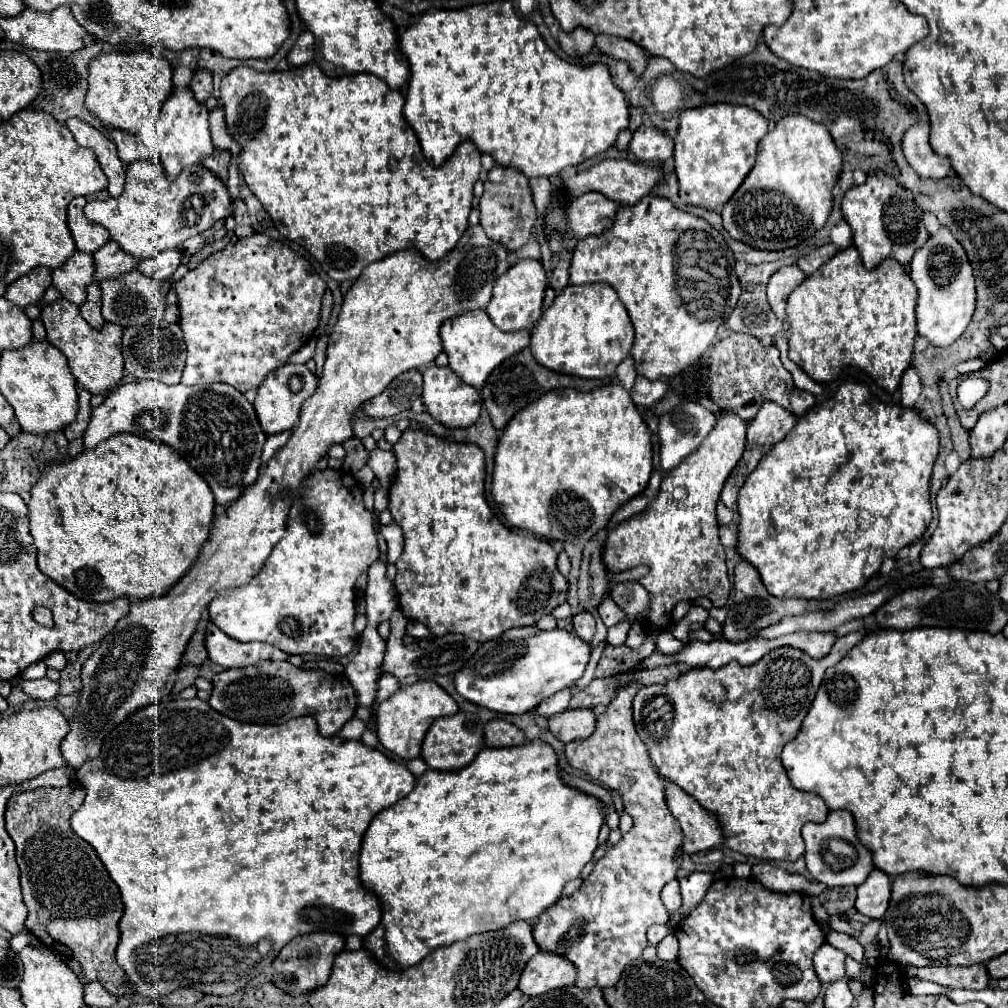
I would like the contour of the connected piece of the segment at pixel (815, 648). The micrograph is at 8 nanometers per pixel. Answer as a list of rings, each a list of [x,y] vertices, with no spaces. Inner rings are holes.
[[[792,633],[786,637],[780,637],[780,645],[798,647],[814,659],[822,659],[830,651],[834,641],[836,641],[834,633]]]

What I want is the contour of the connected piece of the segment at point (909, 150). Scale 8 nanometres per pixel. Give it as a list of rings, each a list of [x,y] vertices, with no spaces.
[[[920,121],[906,131],[902,139],[902,149],[910,167],[924,179],[944,179],[952,173],[950,159],[938,155],[930,147],[928,121]]]

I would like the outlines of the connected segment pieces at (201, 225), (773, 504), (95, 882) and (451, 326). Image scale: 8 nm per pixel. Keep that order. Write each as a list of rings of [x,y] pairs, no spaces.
[[[142,159],[130,163],[126,169],[126,185],[118,197],[106,201],[90,201],[84,207],[84,215],[102,227],[106,227],[112,239],[130,255],[144,261],[164,249],[180,247],[186,241],[186,229],[200,233],[210,229],[216,221],[230,215],[232,197],[226,183],[216,179],[204,165],[184,167],[184,171],[170,181],[164,175],[160,163]]]
[[[846,379],[838,387],[834,397],[826,399],[820,405],[814,405],[812,411],[808,411],[804,417],[798,419],[796,427],[780,443],[776,443],[768,451],[768,455],[764,455],[764,459],[760,459],[760,463],[756,465],[756,471],[752,475],[748,475],[748,479],[740,487],[740,493],[738,493],[738,513],[740,513],[738,553],[740,553],[740,557],[744,557],[750,565],[754,565],[758,569],[766,589],[776,597],[828,599],[828,597],[864,587],[864,583],[880,569],[884,559],[896,557],[904,545],[914,543],[928,529],[928,525],[932,521],[930,477],[932,477],[934,461],[938,457],[938,449],[940,449],[938,429],[930,421],[922,419],[916,409],[880,403],[864,383]]]
[[[72,781],[66,787],[38,787],[32,791],[22,791],[12,795],[6,805],[6,831],[16,845],[16,861],[20,867],[20,883],[24,893],[24,903],[28,907],[26,927],[54,953],[62,957],[74,957],[84,969],[88,981],[98,981],[114,997],[134,995],[136,989],[128,983],[128,975],[116,961],[116,947],[120,941],[120,919],[124,915],[124,905],[116,883],[110,879],[106,867],[98,859],[96,851],[80,839],[70,827],[70,815],[80,809],[84,801],[84,787]]]
[[[484,309],[476,311],[464,311],[458,317],[452,317],[440,325],[440,339],[442,339],[442,349],[448,355],[448,365],[452,371],[468,385],[482,389],[486,377],[490,371],[500,365],[504,359],[510,355],[522,351],[530,343],[530,331],[500,331],[486,315]]]

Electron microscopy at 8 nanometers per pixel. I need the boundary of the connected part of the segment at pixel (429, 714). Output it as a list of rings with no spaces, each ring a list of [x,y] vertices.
[[[418,681],[410,687],[400,687],[390,699],[382,701],[376,713],[380,743],[402,759],[420,757],[420,745],[430,723],[444,715],[458,713],[458,703],[434,681]]]

